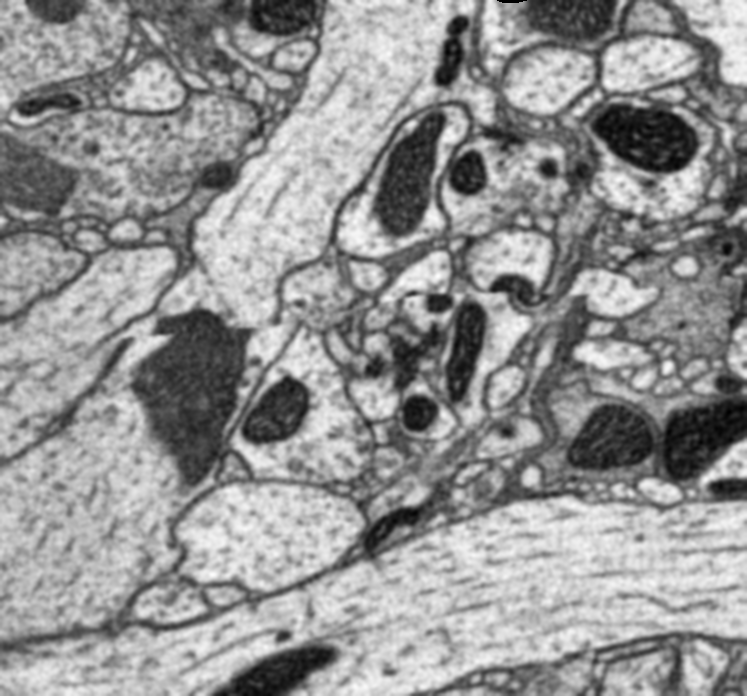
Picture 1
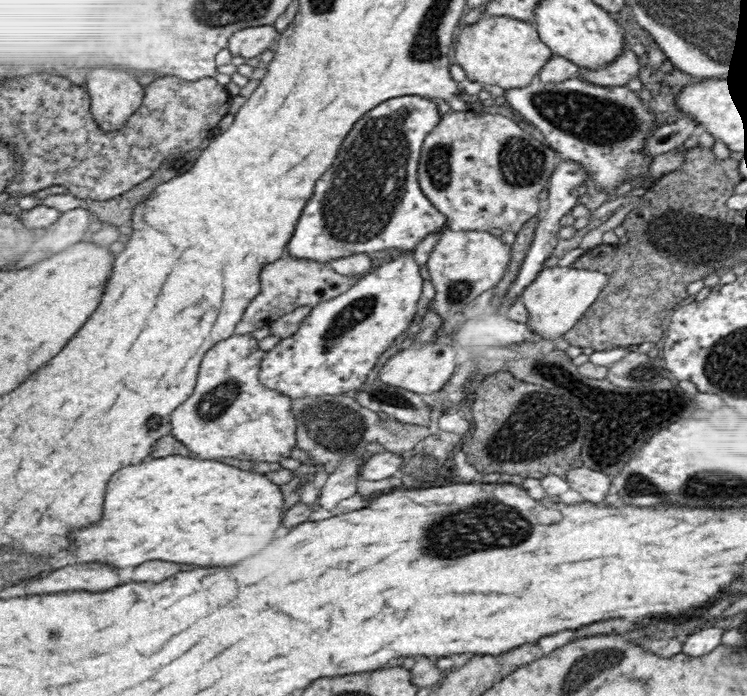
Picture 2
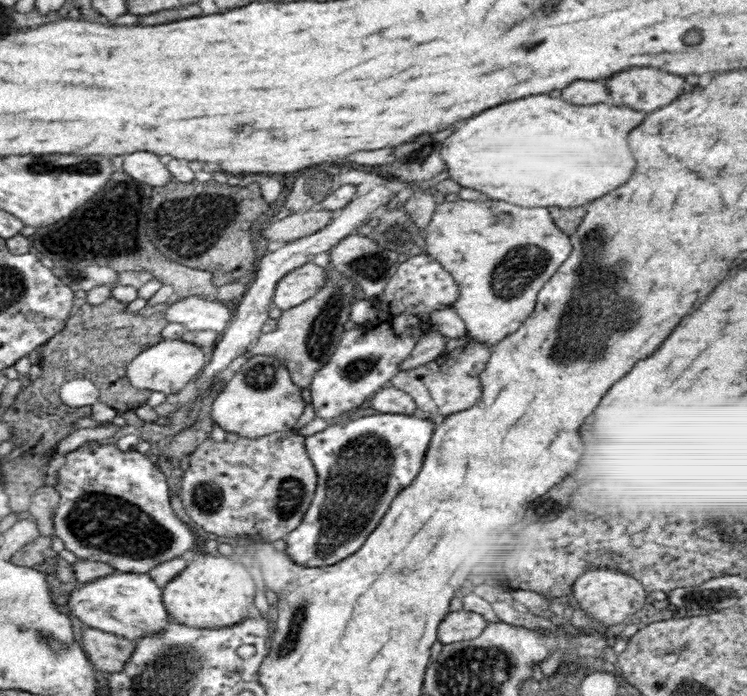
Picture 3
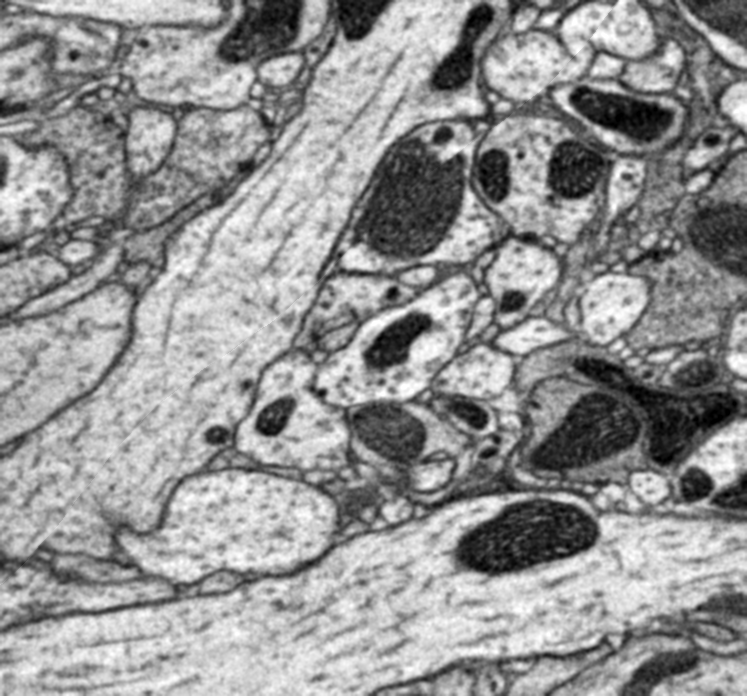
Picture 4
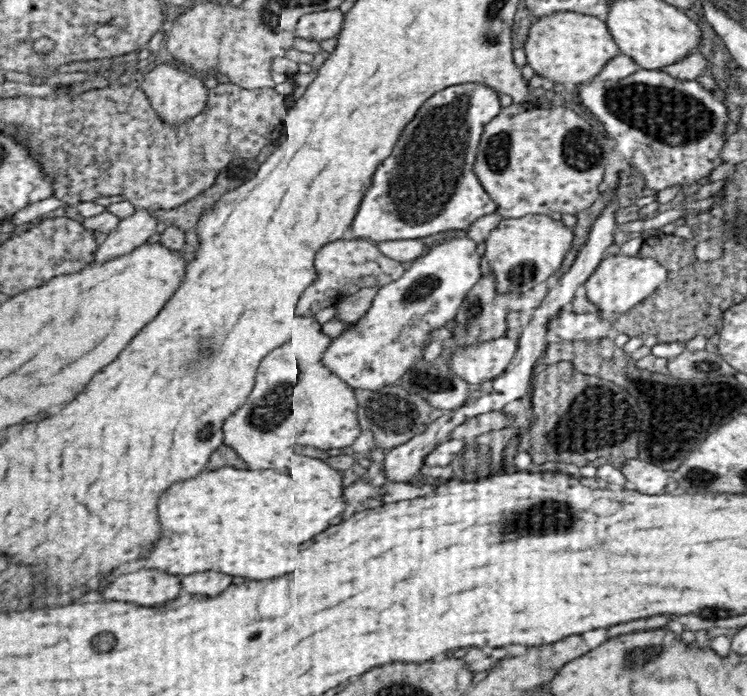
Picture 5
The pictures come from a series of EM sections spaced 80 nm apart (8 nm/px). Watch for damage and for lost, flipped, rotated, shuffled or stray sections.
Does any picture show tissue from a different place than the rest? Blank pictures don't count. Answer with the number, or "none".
none

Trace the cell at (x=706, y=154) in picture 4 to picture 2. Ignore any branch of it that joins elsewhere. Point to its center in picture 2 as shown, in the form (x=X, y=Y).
(x=669, y=137)

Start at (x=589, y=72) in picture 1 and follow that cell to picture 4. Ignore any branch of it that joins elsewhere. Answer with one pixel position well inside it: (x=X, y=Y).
(x=532, y=67)

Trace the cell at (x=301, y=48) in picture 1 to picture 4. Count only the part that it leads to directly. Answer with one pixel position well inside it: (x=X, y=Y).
(x=282, y=70)

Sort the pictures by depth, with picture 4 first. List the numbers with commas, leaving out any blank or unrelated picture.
4, 2, 5, 3, 1

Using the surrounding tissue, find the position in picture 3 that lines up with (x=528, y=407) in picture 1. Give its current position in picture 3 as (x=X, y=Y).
(x=269, y=262)

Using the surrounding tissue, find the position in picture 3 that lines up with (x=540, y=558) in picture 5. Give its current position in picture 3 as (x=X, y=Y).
(x=253, y=88)

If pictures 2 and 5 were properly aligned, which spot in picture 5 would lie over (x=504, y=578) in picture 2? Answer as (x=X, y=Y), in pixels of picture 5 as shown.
(x=557, y=568)

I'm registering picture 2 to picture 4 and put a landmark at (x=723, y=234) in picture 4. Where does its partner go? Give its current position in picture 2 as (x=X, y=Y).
(x=668, y=234)

